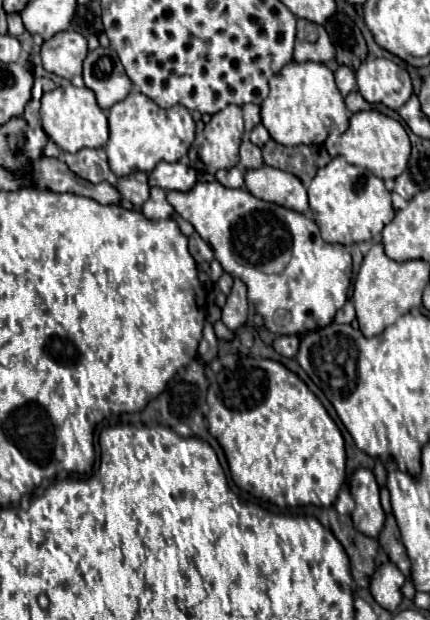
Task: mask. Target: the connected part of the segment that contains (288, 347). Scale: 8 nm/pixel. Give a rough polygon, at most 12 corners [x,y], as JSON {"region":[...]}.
{"region":[[279,335],[273,349],[285,357],[295,357],[299,349],[297,335]]}

